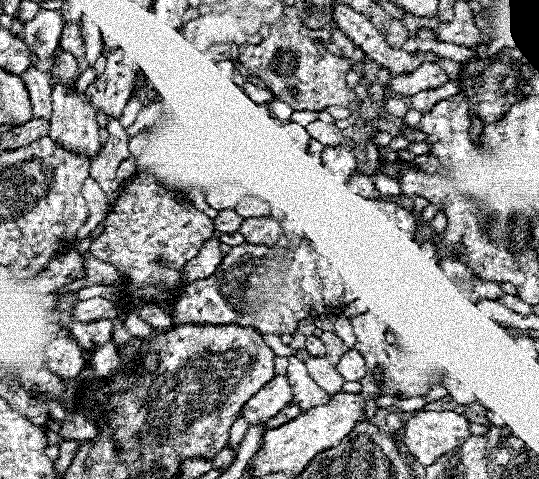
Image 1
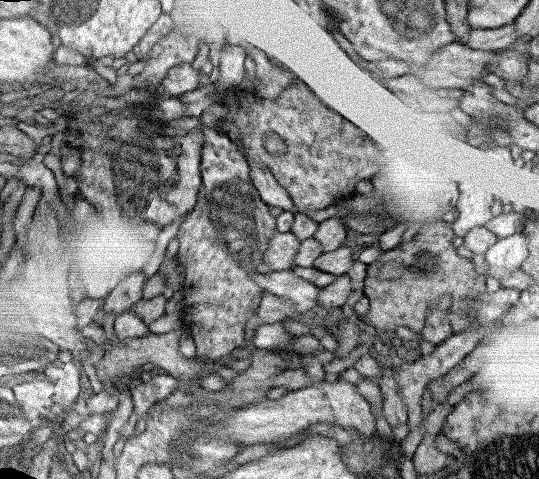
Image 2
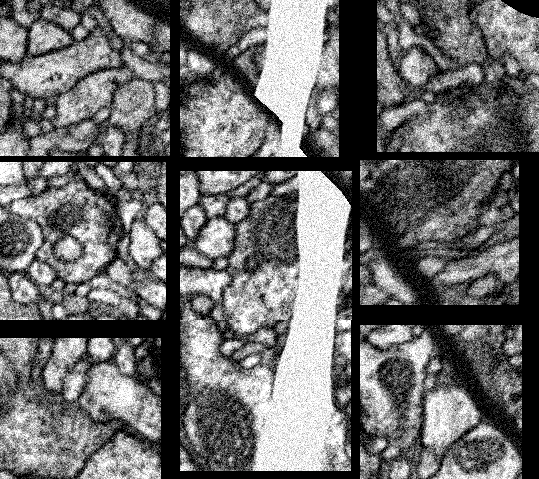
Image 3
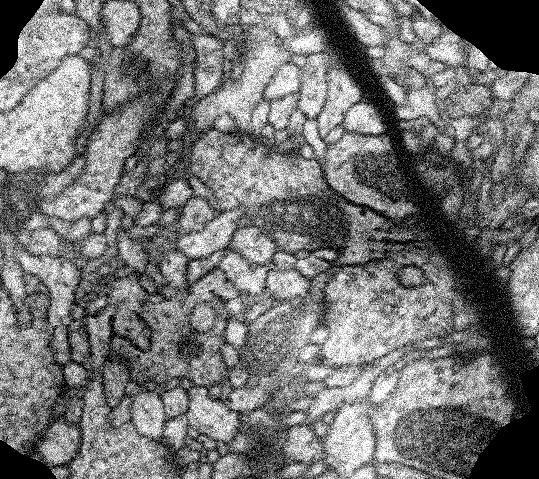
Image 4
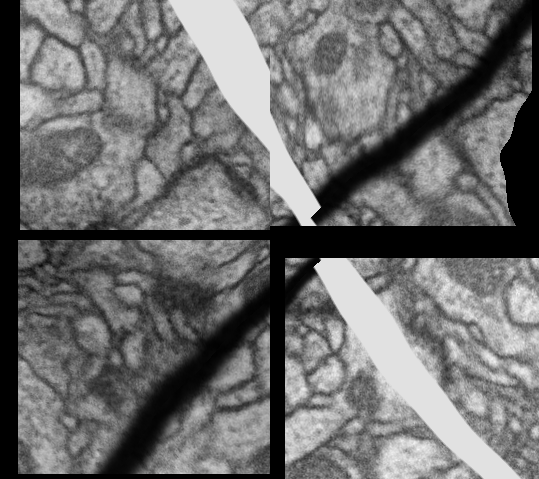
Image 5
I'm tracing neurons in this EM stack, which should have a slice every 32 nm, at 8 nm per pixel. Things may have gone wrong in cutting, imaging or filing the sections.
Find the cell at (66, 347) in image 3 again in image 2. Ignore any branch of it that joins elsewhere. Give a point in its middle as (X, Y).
(394, 409)

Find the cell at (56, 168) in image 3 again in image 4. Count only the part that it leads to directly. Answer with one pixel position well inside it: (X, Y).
(174, 402)

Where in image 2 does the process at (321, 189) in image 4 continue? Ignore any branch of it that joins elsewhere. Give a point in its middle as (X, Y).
(225, 238)

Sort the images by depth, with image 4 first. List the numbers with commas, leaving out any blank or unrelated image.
4, 2, 1, 5, 3

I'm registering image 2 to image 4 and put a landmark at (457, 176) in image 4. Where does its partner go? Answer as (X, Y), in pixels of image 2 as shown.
(76, 118)

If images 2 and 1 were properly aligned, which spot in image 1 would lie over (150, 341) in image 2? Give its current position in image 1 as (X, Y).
(364, 343)

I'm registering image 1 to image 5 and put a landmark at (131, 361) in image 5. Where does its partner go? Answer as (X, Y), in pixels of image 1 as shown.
(101, 367)

